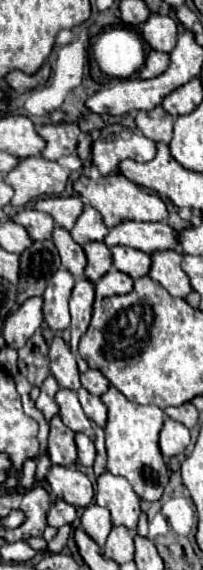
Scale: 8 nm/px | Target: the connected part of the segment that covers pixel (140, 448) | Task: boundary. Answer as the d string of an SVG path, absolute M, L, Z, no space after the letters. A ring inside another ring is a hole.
M111 387L105 395L101 395L101 401L107 405L109 409L109 419L107 419L107 427L105 427L105 445L107 445L107 471L111 471L113 475L121 475L125 477L133 491L145 499L145 501L159 501L163 495L163 489L169 483L169 473L167 473L167 463L163 461L161 449L159 449L159 433L165 421L165 413L163 409L159 409L157 405L139 405L133 403L129 399L125 399L125 395L121 395L121 391L117 391L115 387Z

